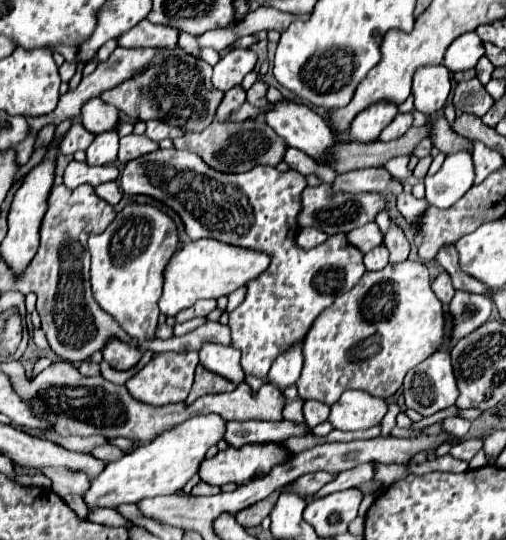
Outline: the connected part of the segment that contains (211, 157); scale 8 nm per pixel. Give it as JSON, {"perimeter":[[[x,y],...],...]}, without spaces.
{"perimeter":[[[259,115],[257,119],[251,119],[251,121],[241,121],[241,123],[213,121],[211,127],[207,127],[205,131],[185,133],[183,137],[173,139],[173,143],[177,149],[197,153],[209,167],[225,171],[225,173],[249,171],[255,165],[275,167],[283,159],[283,153],[287,147],[281,139],[277,139],[277,133],[265,123],[263,115]]]}

